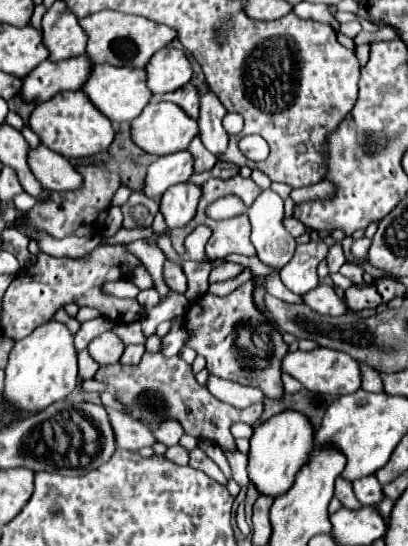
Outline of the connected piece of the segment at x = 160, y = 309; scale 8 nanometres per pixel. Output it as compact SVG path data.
M169 291L167 299L161 301L157 307L153 309L147 309L147 317L141 319L141 329L143 329L143 335L145 337L151 337L155 335L155 329L161 321L171 321L175 319L177 315L183 315L189 307L189 301L185 295L177 293L177 291Z

